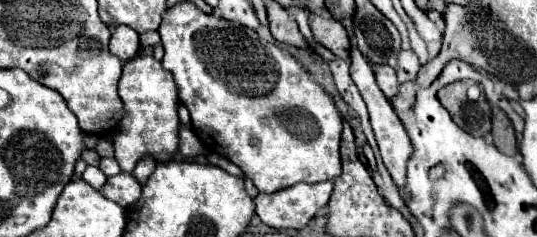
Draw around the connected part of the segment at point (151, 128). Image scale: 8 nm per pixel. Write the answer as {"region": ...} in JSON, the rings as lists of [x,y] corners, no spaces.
{"region":[[[136,56],[134,60],[126,62],[120,84],[118,84],[120,98],[124,102],[124,118],[120,120],[116,134],[114,134],[114,158],[118,160],[122,172],[132,172],[134,166],[144,156],[152,156],[158,162],[170,162],[178,152],[178,86],[168,70],[162,68],[162,64],[154,56]]]}

